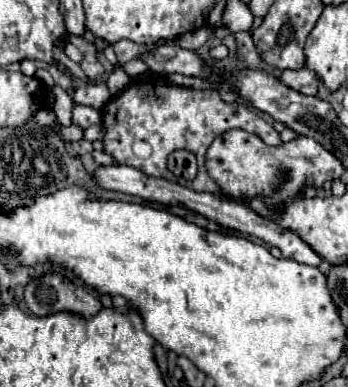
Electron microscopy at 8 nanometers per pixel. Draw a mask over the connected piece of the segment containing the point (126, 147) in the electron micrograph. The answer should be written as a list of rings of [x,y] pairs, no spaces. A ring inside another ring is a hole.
[[[164,79],[140,83],[140,85],[130,85],[126,91],[122,91],[120,95],[110,99],[110,103],[102,109],[102,119],[104,119],[104,129],[106,129],[106,135],[104,135],[106,153],[112,155],[118,165],[130,165],[134,169],[140,169],[146,175],[152,175],[152,177],[180,181],[168,171],[166,159],[172,151],[186,149],[186,151],[192,151],[198,159],[198,175],[194,181],[182,179],[182,185],[188,189],[194,189],[194,191],[208,191],[218,197],[222,197],[222,193],[220,193],[218,185],[214,183],[214,179],[206,173],[206,167],[204,167],[206,149],[210,147],[210,143],[216,135],[228,131],[228,129],[240,127],[248,133],[258,135],[268,145],[280,145],[280,137],[274,131],[274,127],[270,123],[266,123],[264,119],[260,119],[246,105],[224,103],[216,89],[198,91],[198,89],[188,89],[188,87],[176,87],[176,85],[166,83]],[[110,105],[114,105],[112,113],[110,113]],[[136,141],[146,141],[152,147],[150,157],[140,159],[134,155],[132,145]]]

